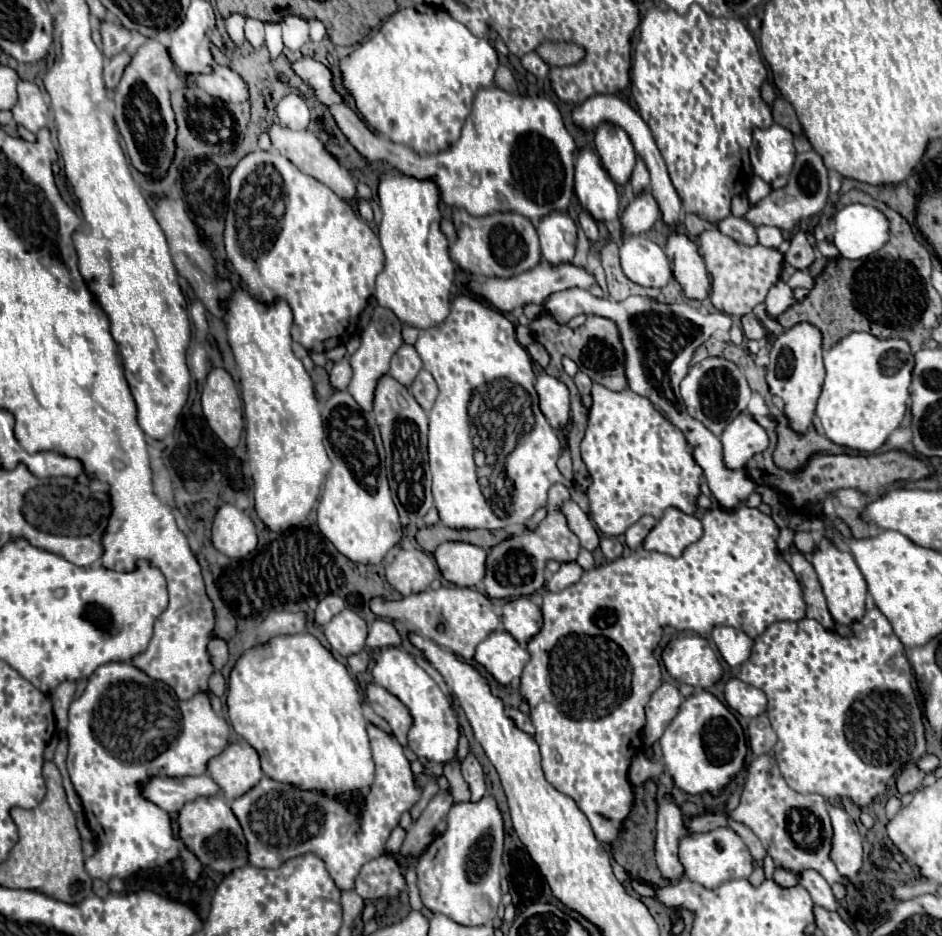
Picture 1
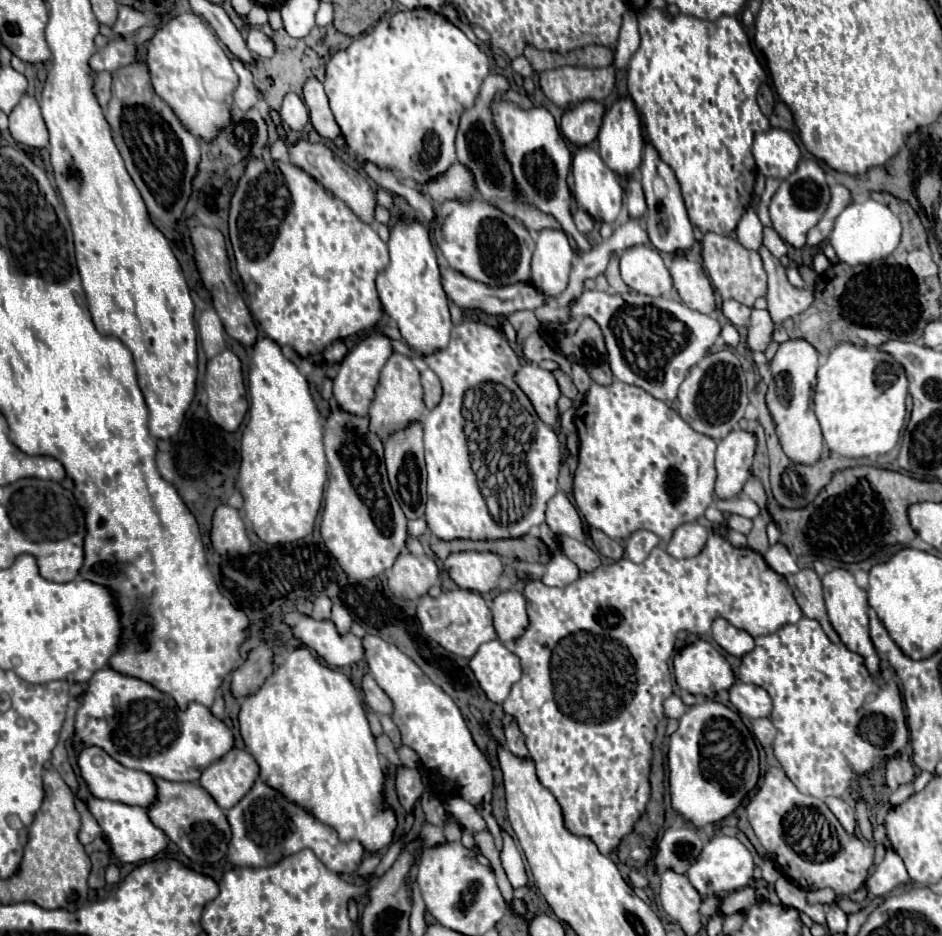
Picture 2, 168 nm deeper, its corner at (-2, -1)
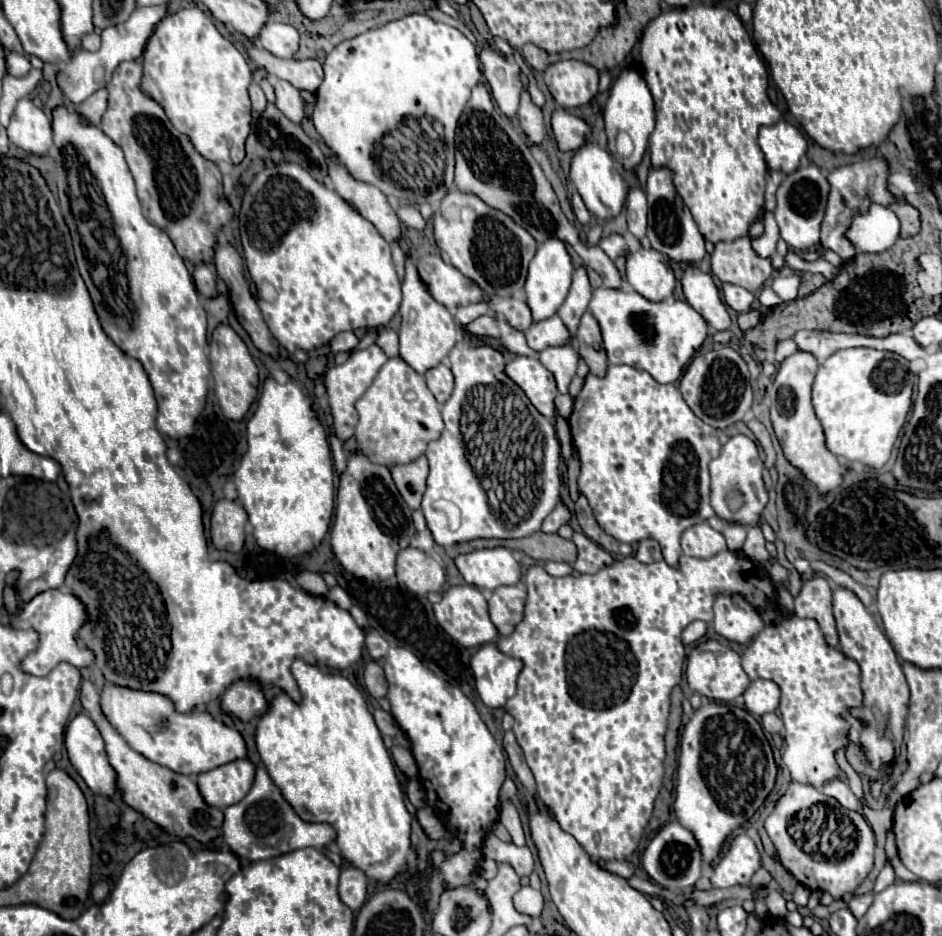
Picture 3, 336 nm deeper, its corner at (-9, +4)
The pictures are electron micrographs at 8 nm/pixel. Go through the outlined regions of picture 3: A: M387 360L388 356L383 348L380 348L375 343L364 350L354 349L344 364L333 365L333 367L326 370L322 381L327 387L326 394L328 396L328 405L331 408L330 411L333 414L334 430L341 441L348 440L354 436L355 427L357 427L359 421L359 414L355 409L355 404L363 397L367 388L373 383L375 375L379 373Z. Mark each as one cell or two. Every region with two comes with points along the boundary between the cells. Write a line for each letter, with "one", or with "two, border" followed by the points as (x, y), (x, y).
A: one

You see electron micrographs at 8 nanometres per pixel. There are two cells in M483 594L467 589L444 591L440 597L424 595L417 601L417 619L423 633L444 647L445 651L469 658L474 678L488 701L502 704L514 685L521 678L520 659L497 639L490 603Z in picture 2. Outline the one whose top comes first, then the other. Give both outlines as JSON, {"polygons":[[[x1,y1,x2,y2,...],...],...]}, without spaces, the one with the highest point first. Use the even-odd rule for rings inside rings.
{"polygons":[[[467,589,444,591,440,597,424,595,417,601,417,619,421,624,423,633,444,647,445,651,460,657,471,658,478,647,487,641,497,638,492,620,490,603,484,601,483,594]],[[497,638,480,645,476,653,469,658,469,666,488,701,495,704,504,703,512,690,512,685,521,678,520,659,512,653,512,649,505,647]]]}

